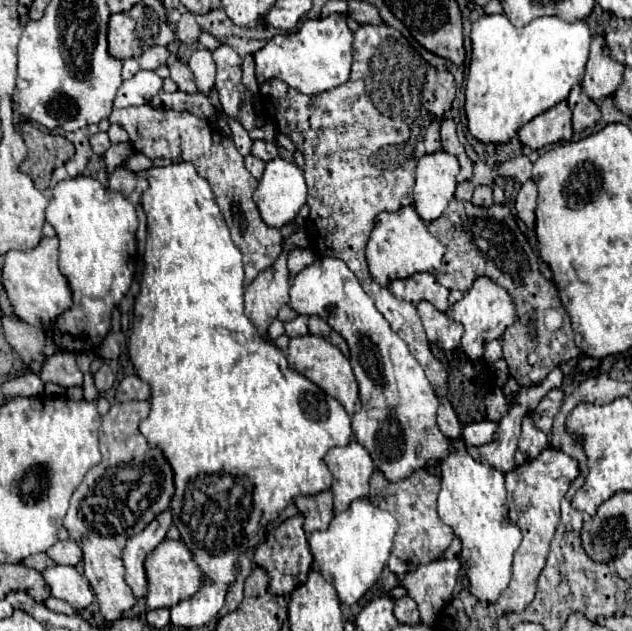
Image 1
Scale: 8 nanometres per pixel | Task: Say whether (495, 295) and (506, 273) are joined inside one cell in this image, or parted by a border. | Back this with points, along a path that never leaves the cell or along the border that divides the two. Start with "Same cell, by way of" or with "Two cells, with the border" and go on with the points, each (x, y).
Two cells, with the border (464, 293), (472, 288), (473, 282), (477, 278), (486, 276), (511, 295), (515, 303), (515, 321), (512, 327), (506, 329), (500, 340)

